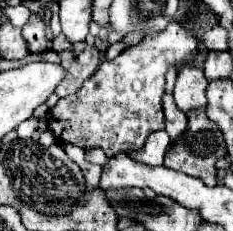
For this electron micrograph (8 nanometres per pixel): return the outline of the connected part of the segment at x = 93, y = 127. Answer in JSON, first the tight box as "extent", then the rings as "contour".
{"extent":[47,21,197,157],"contour":[[[173,21],[167,29],[147,35],[139,45],[129,47],[119,57],[103,61],[85,85],[49,111],[47,121],[59,143],[77,145],[83,151],[101,147],[107,157],[121,151],[141,149],[147,135],[165,129],[161,95],[167,67],[185,65],[197,53],[197,37],[189,21]]]}

